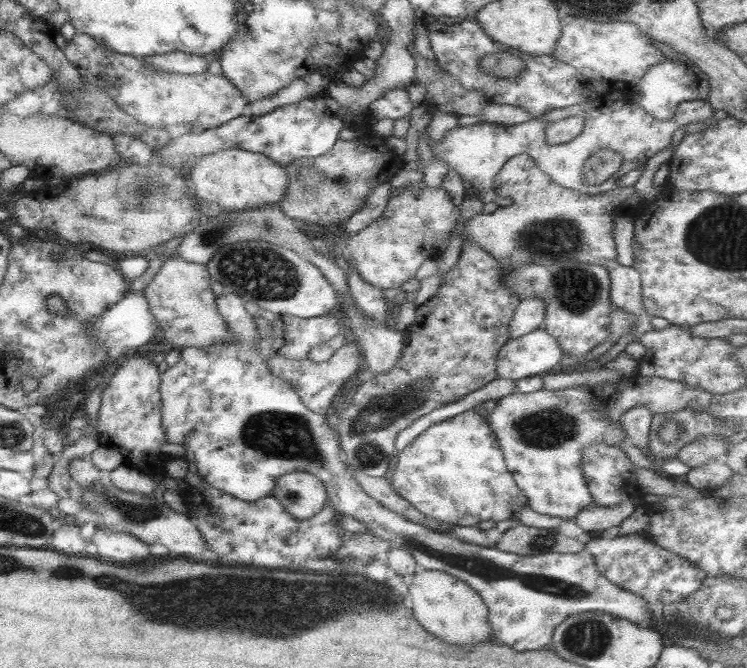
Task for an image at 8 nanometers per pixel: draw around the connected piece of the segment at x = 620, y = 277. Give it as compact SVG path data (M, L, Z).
M617 266L614 270L607 272L609 277L609 302L615 308L631 314L635 318L635 326L637 321L637 316L641 312L641 295L640 295L640 280L639 274L632 267L629 266Z

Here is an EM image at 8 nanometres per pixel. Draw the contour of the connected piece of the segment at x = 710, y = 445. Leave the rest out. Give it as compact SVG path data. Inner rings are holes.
M701 436L677 450L675 458L690 468L699 468L709 460L724 456L728 450L728 442L717 436Z

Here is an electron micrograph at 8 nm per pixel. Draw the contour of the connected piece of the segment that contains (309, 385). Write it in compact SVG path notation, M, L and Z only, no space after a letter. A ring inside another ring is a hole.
M349 337L345 341L345 344L335 350L328 359L321 362L315 362L307 358L295 361L275 355L267 362L267 370L273 376L279 377L289 383L289 386L299 396L305 408L313 411L315 414L329 415L328 410L331 408L333 396L339 395L339 390L342 390L341 388L347 389L344 386L348 385L355 378L357 371L360 370L363 364L363 361L361 361L361 349L357 342L354 337Z

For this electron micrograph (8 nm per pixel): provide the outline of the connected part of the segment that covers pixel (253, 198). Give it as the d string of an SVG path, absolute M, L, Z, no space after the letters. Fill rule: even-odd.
M237 148L193 158L193 164L186 170L195 189L195 198L223 213L244 212L264 205L278 206L283 201L287 185L284 167L262 154Z

